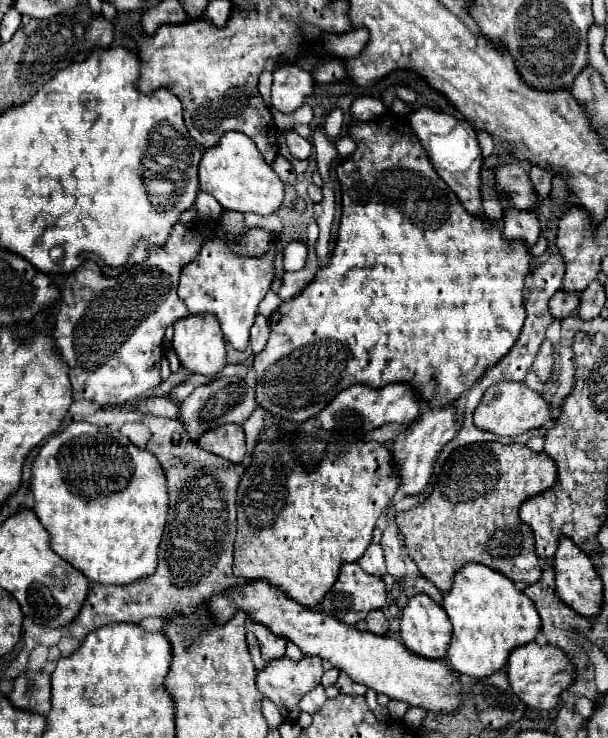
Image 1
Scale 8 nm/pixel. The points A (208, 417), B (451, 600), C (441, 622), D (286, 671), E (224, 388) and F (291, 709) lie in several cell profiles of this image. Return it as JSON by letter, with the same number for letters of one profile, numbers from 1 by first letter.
{"A":1,"B":2,"C":3,"D":4,"E":1,"F":4}

